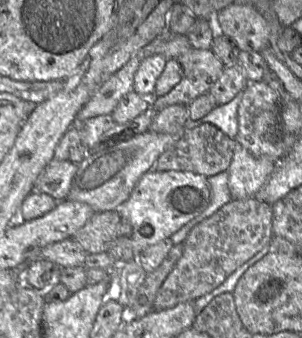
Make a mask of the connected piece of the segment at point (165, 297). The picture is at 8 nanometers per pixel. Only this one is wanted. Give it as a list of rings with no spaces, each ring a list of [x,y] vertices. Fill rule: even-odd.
[[[232,199],[195,225],[184,240],[182,256],[156,293],[154,311],[194,301],[211,292],[273,237],[272,206],[258,199]]]

